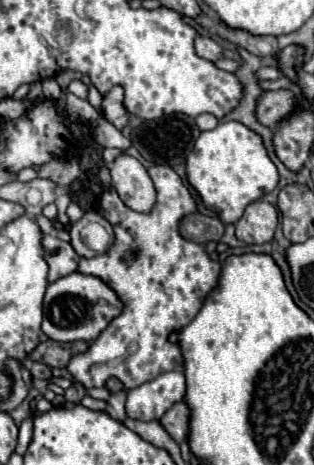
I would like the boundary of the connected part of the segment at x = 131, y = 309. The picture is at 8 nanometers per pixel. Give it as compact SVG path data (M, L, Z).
M152 166L150 178L158 192L158 200L150 214L126 208L114 188L102 194L98 210L114 226L116 240L106 254L82 258L78 266L82 274L98 276L110 284L124 302L124 312L108 324L108 328L90 344L88 352L74 356L68 364L74 378L86 388L100 388L110 376L116 376L126 390L130 390L150 378L158 378L164 370L180 368L180 348L176 344L170 348L166 334L192 322L220 276L220 264L208 258L204 246L184 240L178 232L180 218L196 210L180 176L170 166Z

